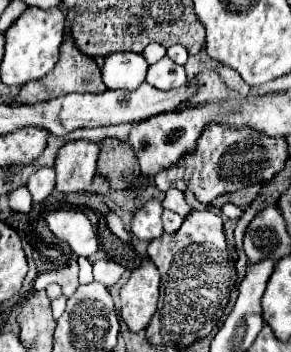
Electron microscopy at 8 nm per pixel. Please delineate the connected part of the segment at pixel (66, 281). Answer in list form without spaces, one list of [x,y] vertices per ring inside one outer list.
[[[71,261],[69,265],[65,265],[63,269],[57,269],[57,271],[43,271],[43,273],[35,279],[35,289],[41,291],[41,289],[45,289],[49,283],[57,283],[57,285],[63,287],[63,295],[65,295],[65,297],[71,297],[71,295],[77,291],[77,287],[79,287],[77,273],[79,273],[77,261]]]

